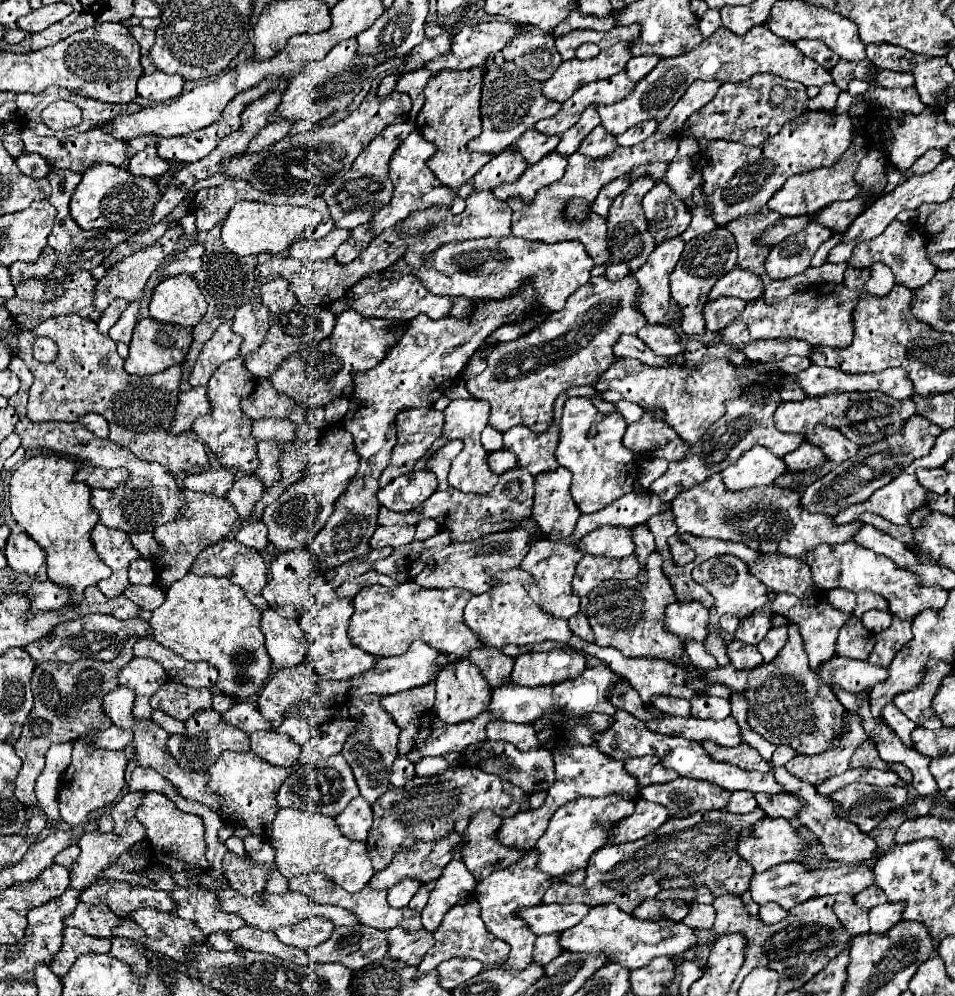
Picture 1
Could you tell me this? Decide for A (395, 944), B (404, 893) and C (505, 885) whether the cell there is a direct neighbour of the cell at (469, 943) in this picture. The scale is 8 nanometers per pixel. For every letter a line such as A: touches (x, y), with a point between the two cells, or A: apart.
A: touches (428, 950)
B: apart
C: touches (492, 932)

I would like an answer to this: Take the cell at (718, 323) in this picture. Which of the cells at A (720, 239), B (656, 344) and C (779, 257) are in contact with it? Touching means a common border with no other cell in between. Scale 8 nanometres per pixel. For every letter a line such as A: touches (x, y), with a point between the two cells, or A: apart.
A: touches (703, 315)
B: apart
C: apart

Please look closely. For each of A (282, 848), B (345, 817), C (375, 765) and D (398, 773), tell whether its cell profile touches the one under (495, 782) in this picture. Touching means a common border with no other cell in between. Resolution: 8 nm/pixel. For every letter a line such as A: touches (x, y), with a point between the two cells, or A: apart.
A: touches (369, 857)
B: touches (371, 824)
C: touches (382, 796)
D: touches (405, 785)

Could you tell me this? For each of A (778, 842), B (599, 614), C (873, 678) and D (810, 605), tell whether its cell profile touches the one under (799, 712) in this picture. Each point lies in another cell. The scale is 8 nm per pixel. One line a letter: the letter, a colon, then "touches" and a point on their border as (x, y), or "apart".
A: apart
B: touches (747, 709)
C: touches (820, 680)
D: touches (803, 645)

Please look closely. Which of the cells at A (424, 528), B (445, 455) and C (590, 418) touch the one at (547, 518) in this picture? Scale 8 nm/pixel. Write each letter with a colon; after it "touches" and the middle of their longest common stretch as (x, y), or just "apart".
A: apart
B: touches (533, 495)
C: touches (569, 488)

